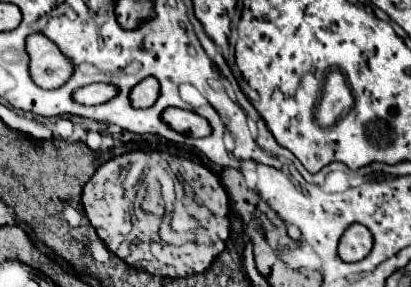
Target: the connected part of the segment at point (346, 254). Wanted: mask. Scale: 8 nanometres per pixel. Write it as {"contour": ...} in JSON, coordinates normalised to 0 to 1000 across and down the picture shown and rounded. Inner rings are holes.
{"contour":[[[856,780],[832,822],[832,843],[822,850],[822,885],[837,913],[871,913],[900,885],[905,857],[910,829],[900,801],[881,780]]]}

